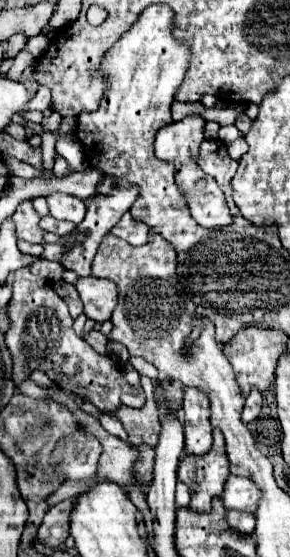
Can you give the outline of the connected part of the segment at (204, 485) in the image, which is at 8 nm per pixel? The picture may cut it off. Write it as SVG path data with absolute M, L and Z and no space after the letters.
M214 429L214 443L212 449L204 455L190 455L184 453L178 465L178 479L188 481L188 485L196 485L198 489L190 501L192 509L208 511L210 499L220 495L224 489L224 481L230 475L228 457L224 453L224 437L220 429Z

